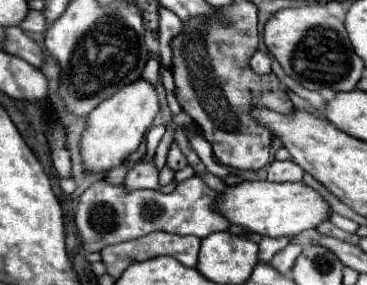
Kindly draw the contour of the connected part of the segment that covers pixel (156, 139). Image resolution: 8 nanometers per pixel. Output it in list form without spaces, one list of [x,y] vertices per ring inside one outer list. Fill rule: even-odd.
[[[164,126],[153,127],[147,132],[146,135],[147,153],[143,157],[143,159],[151,160],[155,156],[156,149],[165,132],[166,129]]]

